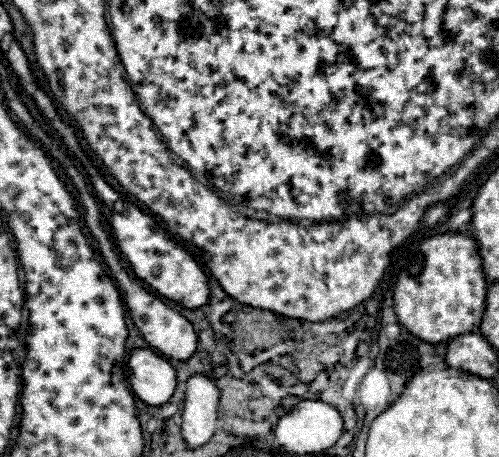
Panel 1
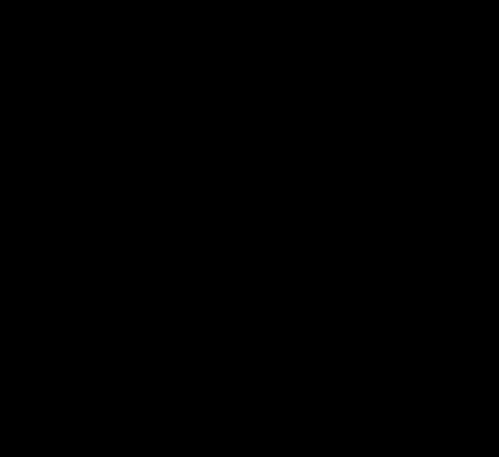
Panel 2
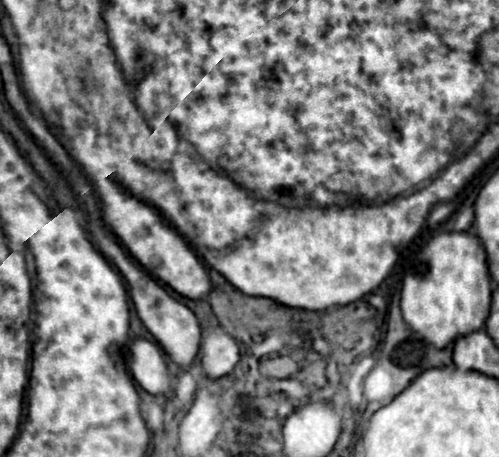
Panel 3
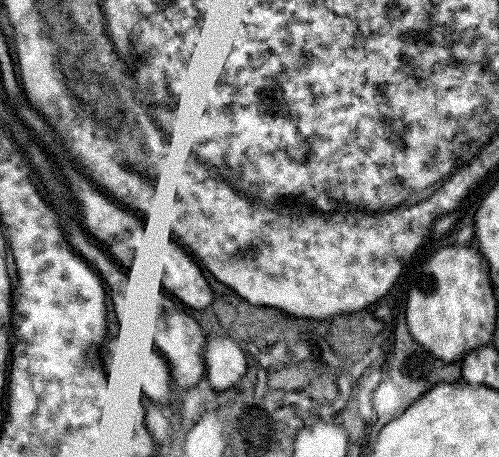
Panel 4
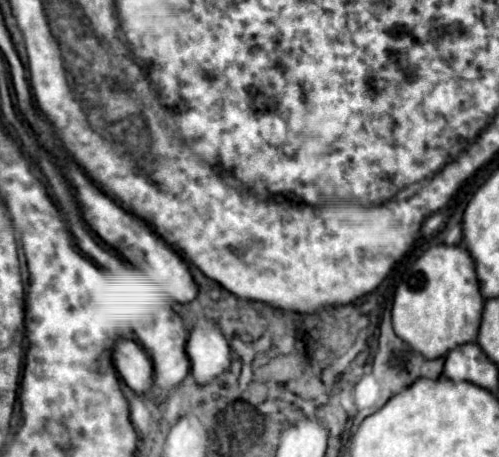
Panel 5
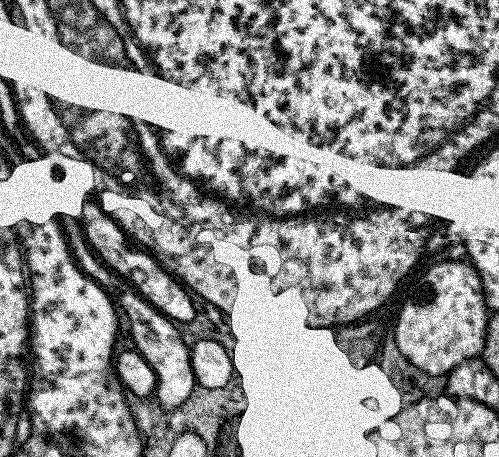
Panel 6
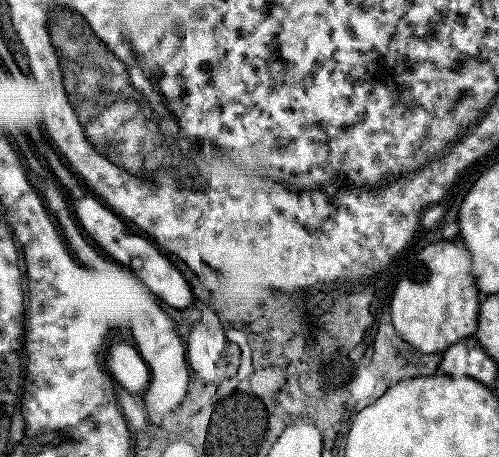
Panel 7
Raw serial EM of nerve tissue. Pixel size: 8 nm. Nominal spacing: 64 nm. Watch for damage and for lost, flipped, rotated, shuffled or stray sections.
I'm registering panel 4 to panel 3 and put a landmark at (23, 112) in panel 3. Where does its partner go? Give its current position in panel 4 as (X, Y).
(20, 102)

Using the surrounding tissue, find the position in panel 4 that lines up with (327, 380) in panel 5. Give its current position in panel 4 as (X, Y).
(344, 386)

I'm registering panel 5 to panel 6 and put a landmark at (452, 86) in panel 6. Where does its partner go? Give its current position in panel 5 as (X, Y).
(457, 101)

